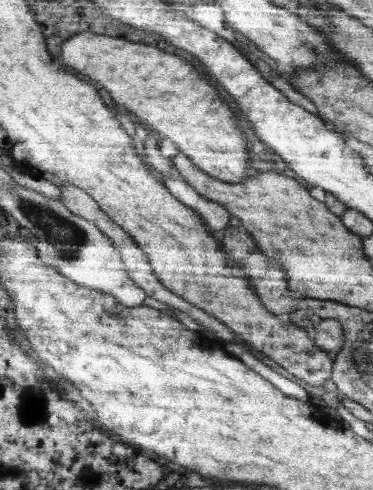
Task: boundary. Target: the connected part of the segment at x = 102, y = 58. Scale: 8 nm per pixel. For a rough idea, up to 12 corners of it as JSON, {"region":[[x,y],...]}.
{"region":[[79,33],[63,65],[173,141],[245,179],[235,113],[199,71],[145,43]]}

